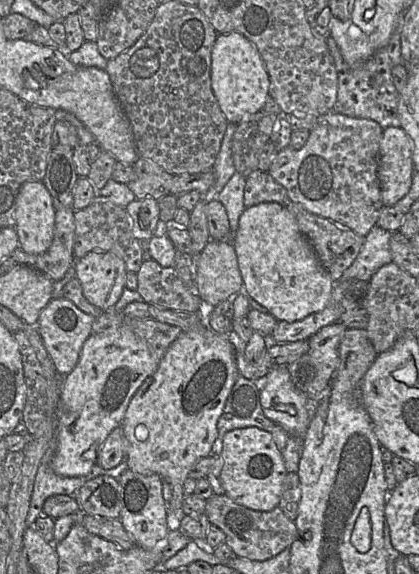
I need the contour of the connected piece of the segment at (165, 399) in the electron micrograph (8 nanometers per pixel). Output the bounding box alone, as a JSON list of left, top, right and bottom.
[121,329,239,521]

